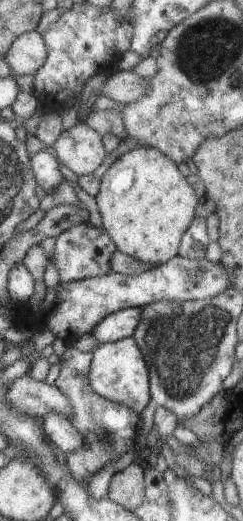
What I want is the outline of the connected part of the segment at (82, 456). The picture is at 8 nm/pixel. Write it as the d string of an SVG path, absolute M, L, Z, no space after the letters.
M74 347L67 348L65 353L60 356L60 375L54 384L63 395L69 397L71 407L73 407L73 415L69 417L70 422L83 437L83 447L77 449L77 451L69 451L66 458L71 475L79 483L85 483L85 485L89 485L89 479L97 471L101 471L107 463L118 461L128 452L135 451L135 447L137 447L136 437L140 433L137 426L139 420L141 420L137 411L129 409L123 403L116 403L101 397L91 389L89 368L91 367L91 361L93 361L93 352L82 352Z

